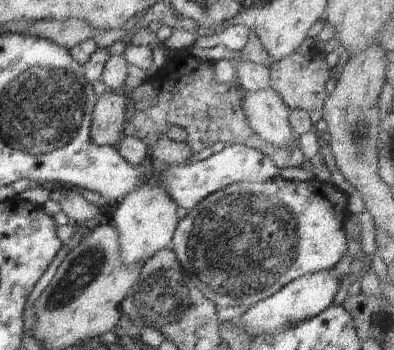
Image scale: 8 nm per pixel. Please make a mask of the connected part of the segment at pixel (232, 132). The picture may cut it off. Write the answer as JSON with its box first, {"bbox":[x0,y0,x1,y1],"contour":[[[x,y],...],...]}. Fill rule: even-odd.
{"bbox":[123,55,308,169],"contour":[[[193,55],[174,56],[172,63],[166,65],[172,70],[166,69],[164,74],[160,73],[160,78],[156,78],[155,88],[154,82],[148,79],[133,89],[130,96],[135,104],[135,116],[130,122],[123,124],[125,136],[134,135],[151,148],[170,128],[180,127],[185,130],[187,134],[185,142],[193,152],[201,152],[216,142],[223,142],[226,145],[242,144],[259,150],[268,156],[274,166],[279,169],[289,166],[299,167],[304,161],[308,161],[299,146],[277,148],[260,138],[252,130],[252,126],[246,120],[244,110],[242,110],[243,91],[237,84],[218,84],[213,65],[213,61],[203,61]],[[178,72],[180,72],[180,76],[178,76]],[[164,86],[166,88],[170,86],[172,94],[170,92],[160,94],[160,90],[164,90]],[[150,132],[152,132],[152,142],[150,142]]]}

